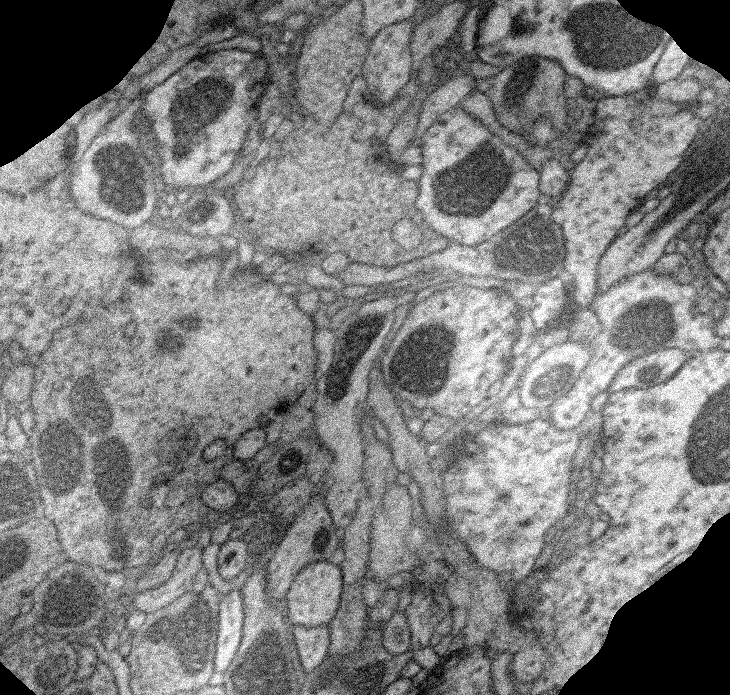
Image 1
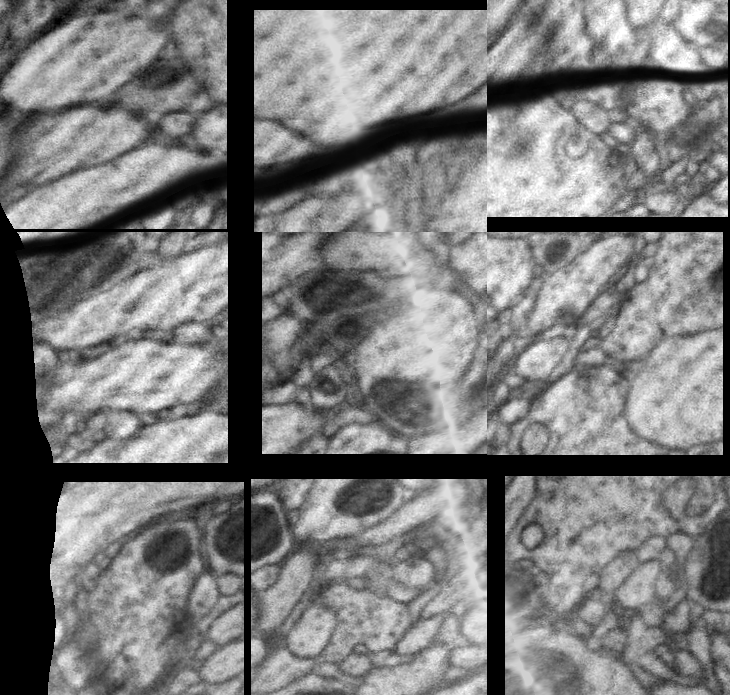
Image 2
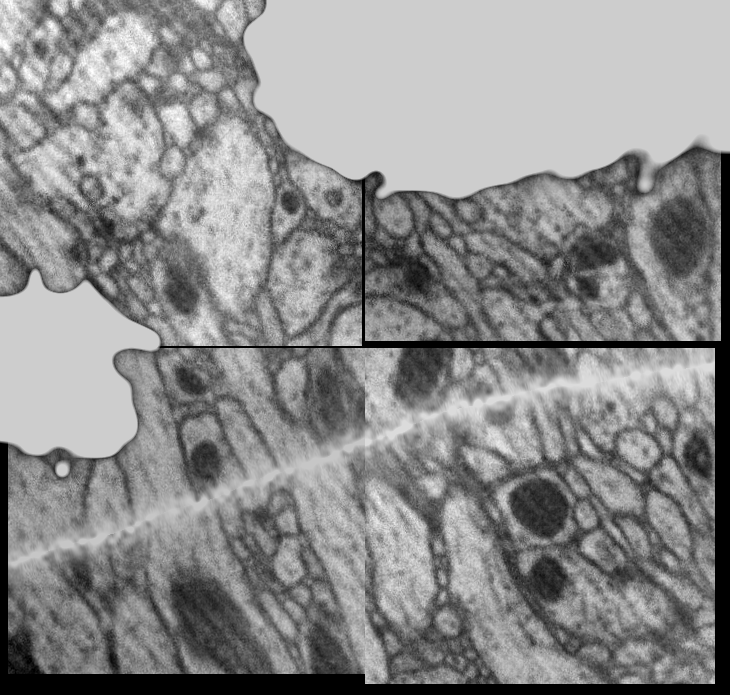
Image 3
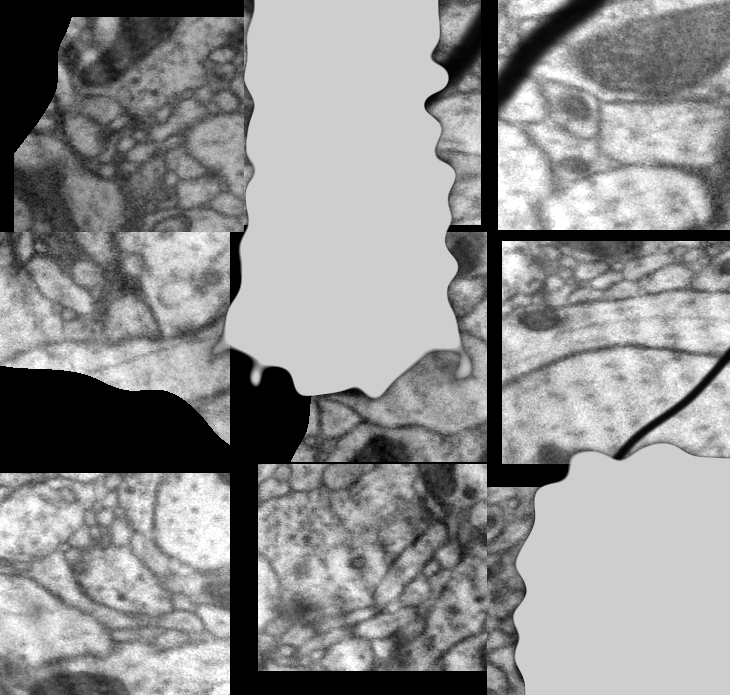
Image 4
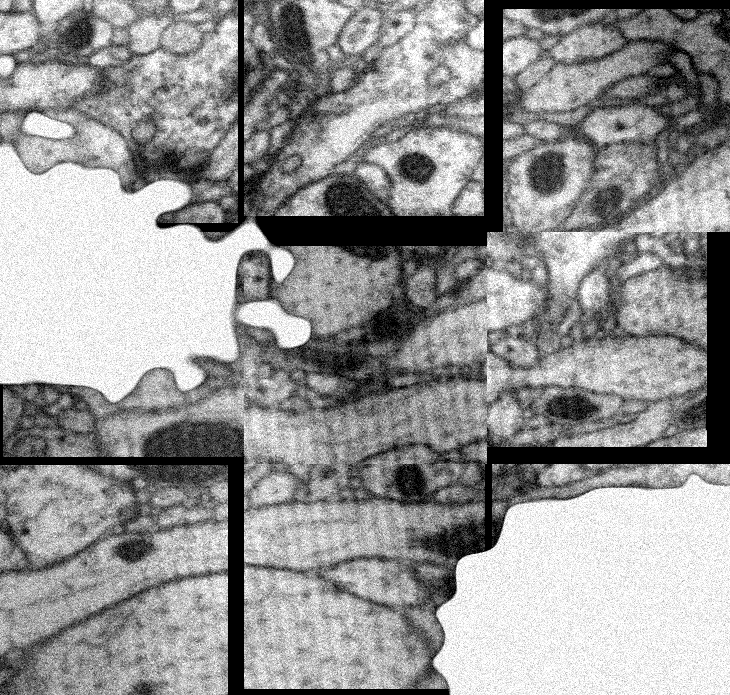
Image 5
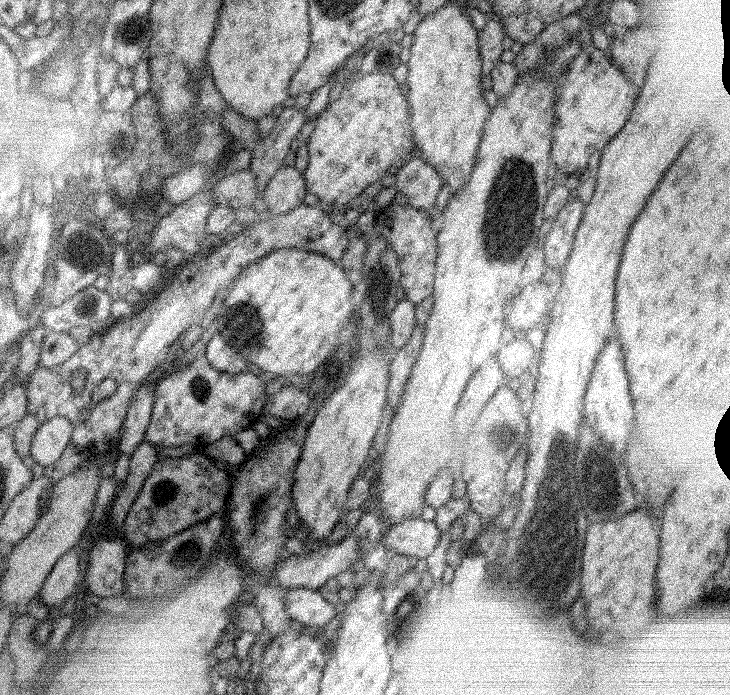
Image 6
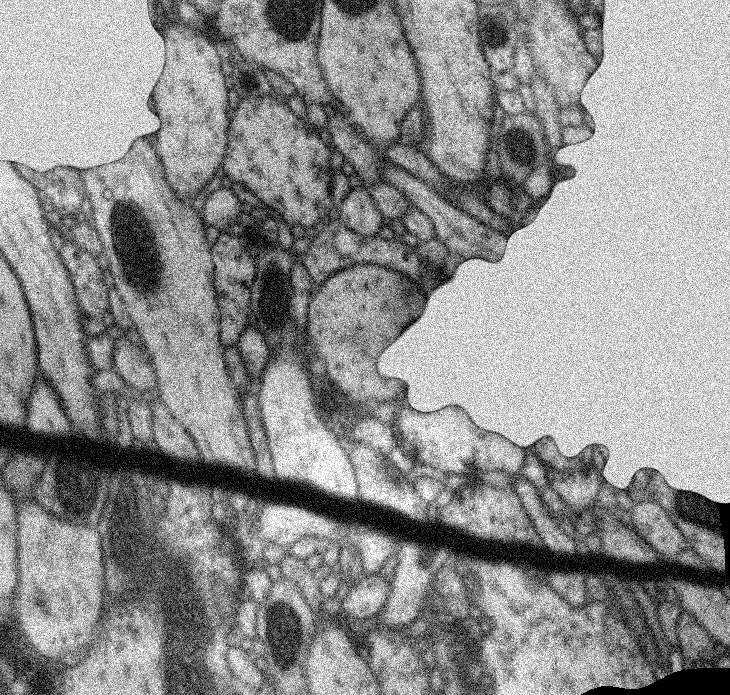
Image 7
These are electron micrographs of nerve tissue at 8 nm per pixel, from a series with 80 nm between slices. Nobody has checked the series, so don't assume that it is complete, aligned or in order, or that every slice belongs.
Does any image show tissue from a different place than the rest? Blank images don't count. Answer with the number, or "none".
1

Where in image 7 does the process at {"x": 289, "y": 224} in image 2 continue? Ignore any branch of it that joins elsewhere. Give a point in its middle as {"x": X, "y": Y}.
{"x": 174, "y": 441}

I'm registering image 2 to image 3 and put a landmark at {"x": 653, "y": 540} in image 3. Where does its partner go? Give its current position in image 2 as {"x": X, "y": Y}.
{"x": 208, "y": 652}

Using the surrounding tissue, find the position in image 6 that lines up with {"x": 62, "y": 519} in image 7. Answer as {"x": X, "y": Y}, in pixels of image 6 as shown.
{"x": 617, "y": 507}

